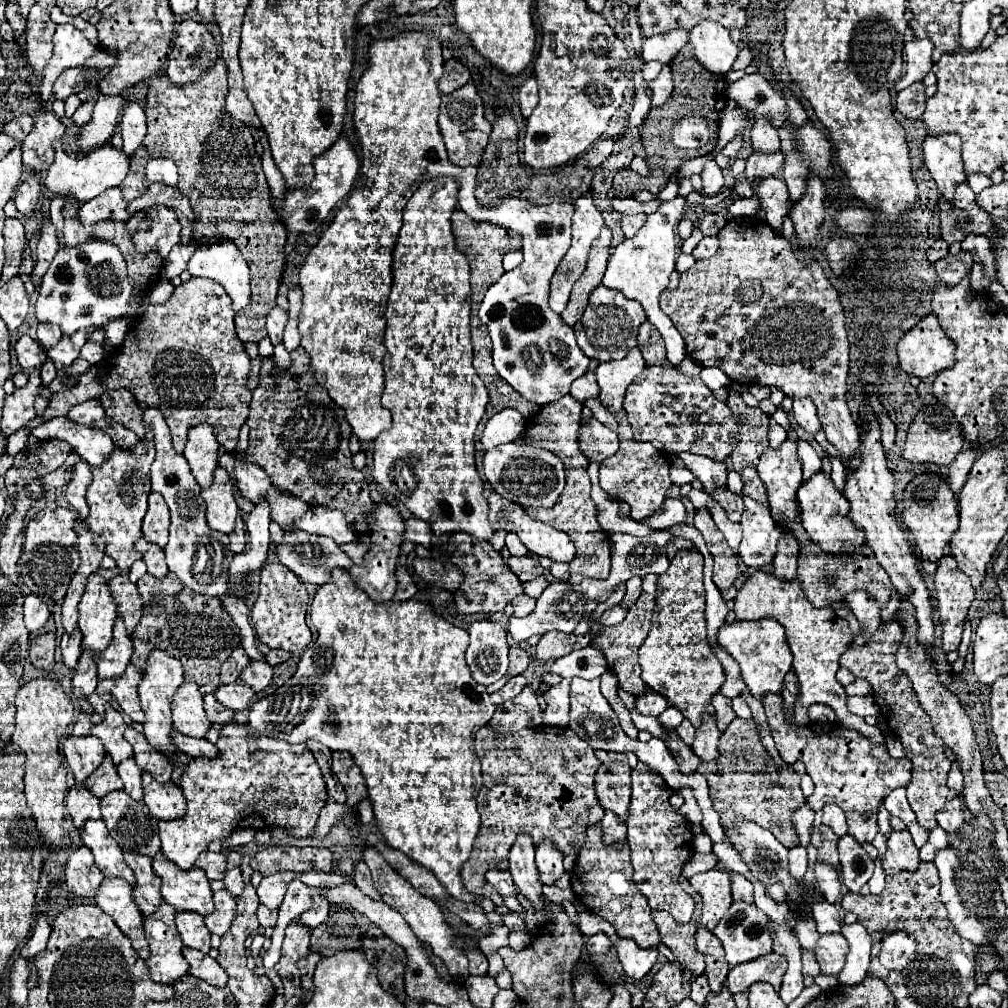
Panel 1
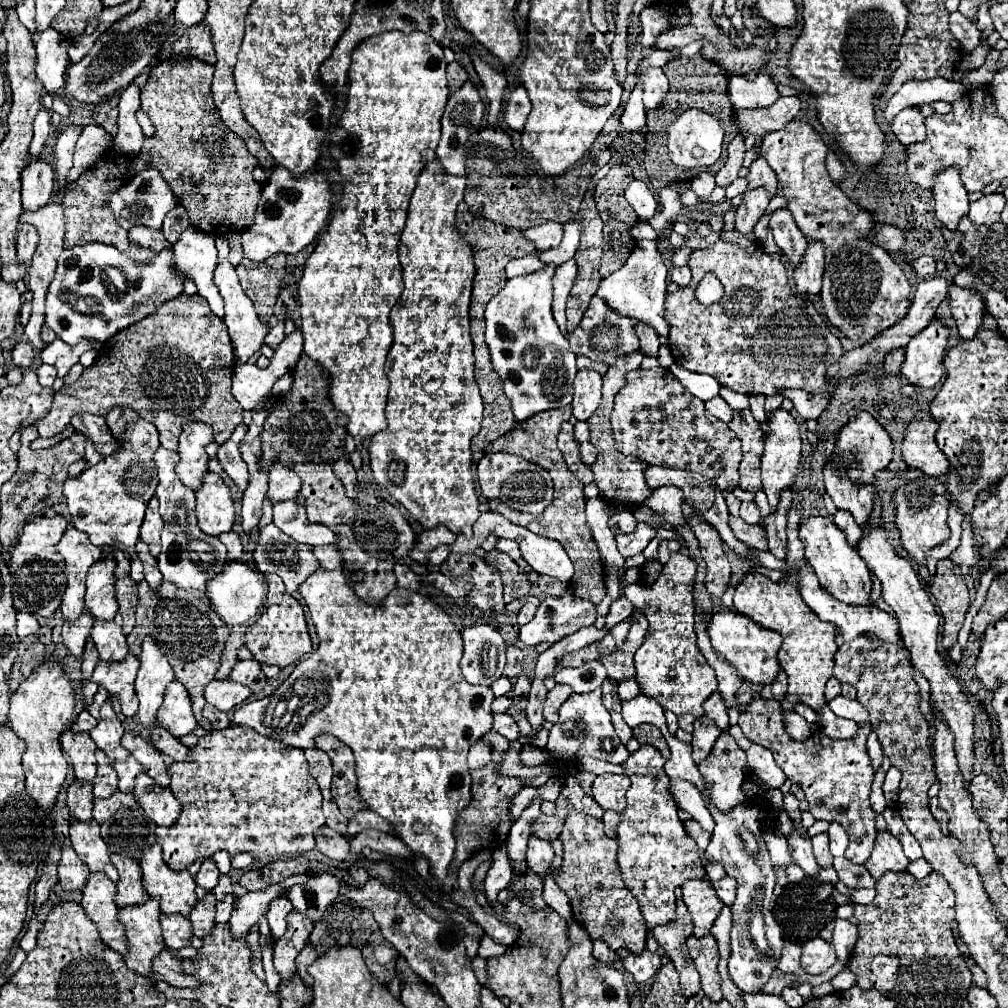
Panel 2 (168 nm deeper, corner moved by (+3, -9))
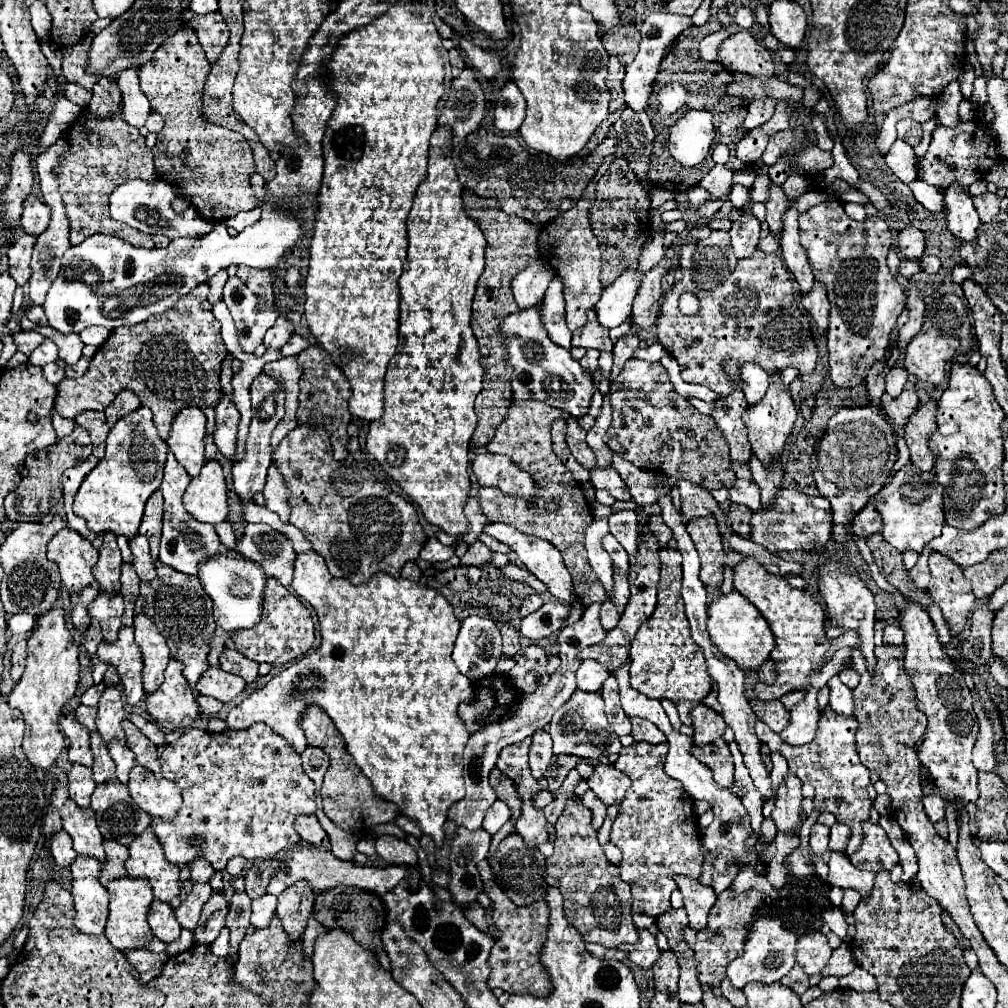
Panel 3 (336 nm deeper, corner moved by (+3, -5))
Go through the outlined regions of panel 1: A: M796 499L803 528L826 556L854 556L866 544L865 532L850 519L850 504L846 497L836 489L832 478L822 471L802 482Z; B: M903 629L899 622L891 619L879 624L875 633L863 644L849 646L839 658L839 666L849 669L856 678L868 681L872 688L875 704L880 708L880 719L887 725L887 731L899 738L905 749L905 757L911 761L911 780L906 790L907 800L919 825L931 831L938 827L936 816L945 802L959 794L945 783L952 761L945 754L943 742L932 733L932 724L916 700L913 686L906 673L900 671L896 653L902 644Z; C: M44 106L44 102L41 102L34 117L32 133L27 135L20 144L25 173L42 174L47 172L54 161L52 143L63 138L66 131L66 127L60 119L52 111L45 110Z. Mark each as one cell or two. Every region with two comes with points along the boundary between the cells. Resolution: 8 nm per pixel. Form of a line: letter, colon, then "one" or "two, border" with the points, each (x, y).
A: one
B: one
C: one

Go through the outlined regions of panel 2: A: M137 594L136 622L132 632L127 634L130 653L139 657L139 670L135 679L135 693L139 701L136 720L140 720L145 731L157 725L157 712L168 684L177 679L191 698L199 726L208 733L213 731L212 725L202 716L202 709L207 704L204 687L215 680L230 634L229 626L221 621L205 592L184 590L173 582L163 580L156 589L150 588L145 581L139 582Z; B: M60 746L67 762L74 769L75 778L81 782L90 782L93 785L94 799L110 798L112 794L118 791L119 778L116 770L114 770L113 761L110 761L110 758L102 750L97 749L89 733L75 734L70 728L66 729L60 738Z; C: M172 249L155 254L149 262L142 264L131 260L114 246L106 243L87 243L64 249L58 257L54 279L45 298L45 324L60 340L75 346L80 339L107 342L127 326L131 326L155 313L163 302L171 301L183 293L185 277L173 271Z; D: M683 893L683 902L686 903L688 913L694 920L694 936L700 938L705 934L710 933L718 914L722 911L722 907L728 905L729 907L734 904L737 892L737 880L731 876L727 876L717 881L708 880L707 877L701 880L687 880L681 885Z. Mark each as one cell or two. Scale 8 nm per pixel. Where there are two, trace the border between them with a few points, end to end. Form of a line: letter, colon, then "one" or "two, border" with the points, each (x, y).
A: two, border (139, 656), (141, 642), (147, 636), (150, 637), (166, 656), (175, 678)
B: two, border (96, 748), (94, 753), (96, 770), (91, 783)
C: one
D: two, border (711, 881), (710, 883), (716, 896), (724, 905)

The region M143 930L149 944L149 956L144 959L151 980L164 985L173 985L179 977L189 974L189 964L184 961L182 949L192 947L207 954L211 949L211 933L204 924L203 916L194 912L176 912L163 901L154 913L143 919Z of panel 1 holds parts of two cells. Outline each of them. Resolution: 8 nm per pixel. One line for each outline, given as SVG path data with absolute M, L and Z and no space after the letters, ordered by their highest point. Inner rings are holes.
M163 901L154 913L143 919L143 930L149 944L149 956L144 959L151 980L164 985L173 985L179 977L189 974L189 964L182 955L183 940L175 925L175 908Z
M176 912L175 925L183 946L192 947L207 954L211 949L211 933L204 924L203 916L194 912Z

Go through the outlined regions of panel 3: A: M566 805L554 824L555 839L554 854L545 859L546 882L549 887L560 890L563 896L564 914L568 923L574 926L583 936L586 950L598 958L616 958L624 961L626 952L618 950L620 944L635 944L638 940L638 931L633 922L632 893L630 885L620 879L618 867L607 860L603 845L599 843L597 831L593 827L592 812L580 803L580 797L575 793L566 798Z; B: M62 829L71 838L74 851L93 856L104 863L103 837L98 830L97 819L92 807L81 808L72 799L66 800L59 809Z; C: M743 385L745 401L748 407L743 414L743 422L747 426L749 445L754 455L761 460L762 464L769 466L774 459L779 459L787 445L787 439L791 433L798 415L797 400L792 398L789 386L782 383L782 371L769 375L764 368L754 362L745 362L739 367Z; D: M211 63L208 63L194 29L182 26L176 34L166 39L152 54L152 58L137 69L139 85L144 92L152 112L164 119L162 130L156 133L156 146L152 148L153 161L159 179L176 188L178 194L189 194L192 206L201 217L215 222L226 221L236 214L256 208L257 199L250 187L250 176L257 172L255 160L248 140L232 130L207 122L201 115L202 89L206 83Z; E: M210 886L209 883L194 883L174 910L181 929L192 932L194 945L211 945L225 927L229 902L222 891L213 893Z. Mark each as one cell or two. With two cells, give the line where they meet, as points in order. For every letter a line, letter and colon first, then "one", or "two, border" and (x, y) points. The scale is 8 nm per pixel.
A: two, border (585, 943), (597, 942), (606, 947), (616, 947)
B: one
C: two, border (769, 375), (767, 389), (763, 396), (757, 402), (749, 405)
D: one
E: two, border (213, 893), (203, 904), (198, 923), (191, 931)

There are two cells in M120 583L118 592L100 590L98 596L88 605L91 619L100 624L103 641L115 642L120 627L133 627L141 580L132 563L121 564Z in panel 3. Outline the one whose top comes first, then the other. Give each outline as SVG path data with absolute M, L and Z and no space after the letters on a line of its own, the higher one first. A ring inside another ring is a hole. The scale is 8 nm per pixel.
M132 563L121 564L121 587L119 593L124 601L124 610L121 617L123 626L133 627L133 615L135 614L135 603L138 599L140 577L136 574Z
M100 590L94 601L88 605L88 612L93 621L101 627L103 641L115 642L120 627L124 601L119 592L109 593Z

